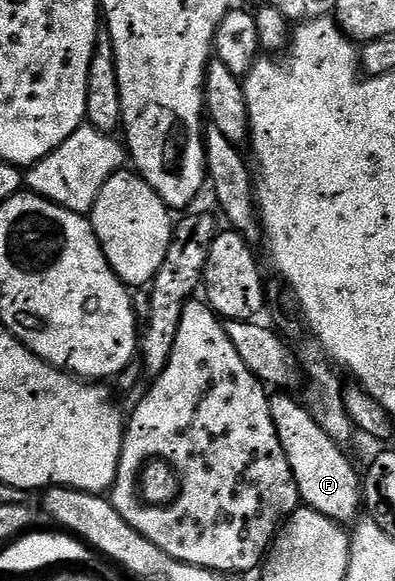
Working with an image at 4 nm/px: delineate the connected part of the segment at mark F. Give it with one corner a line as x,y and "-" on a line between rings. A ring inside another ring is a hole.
289,394
270,395
269,409
275,434
293,471
300,503
339,525
352,525
357,511
360,513
363,508
363,488
358,472
356,474
345,457
344,450
340,448
342,445
332,440
323,430
323,426
319,426
308,407
304,408
299,401
292,400

